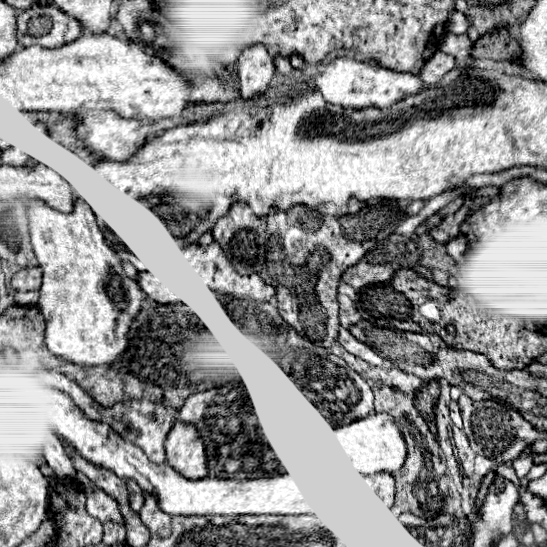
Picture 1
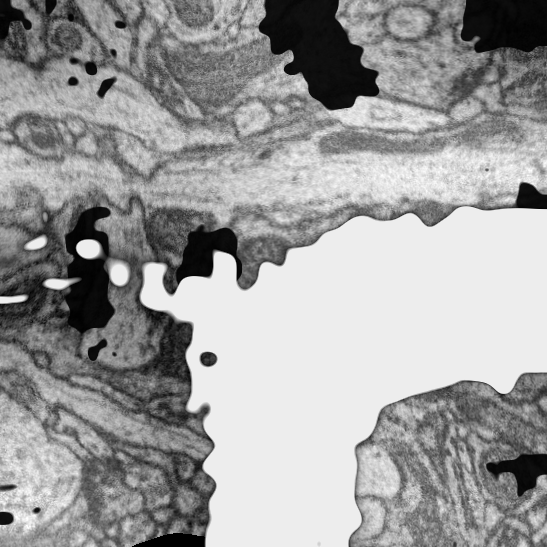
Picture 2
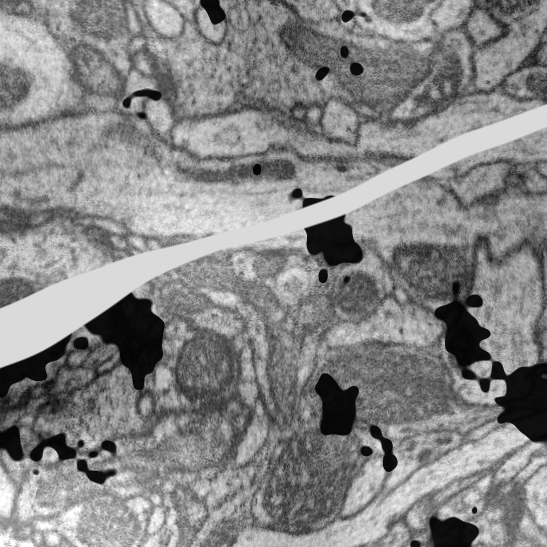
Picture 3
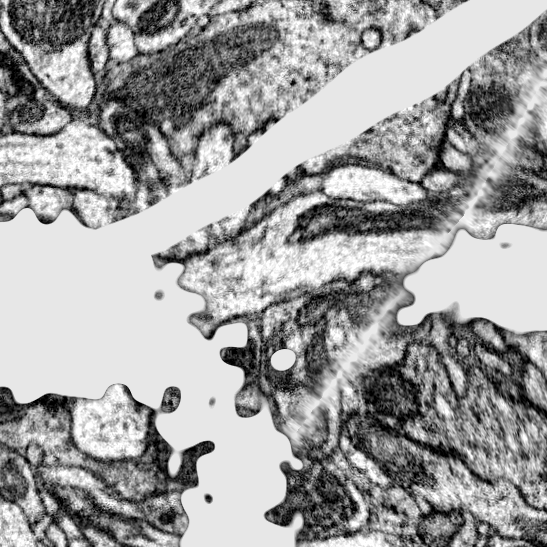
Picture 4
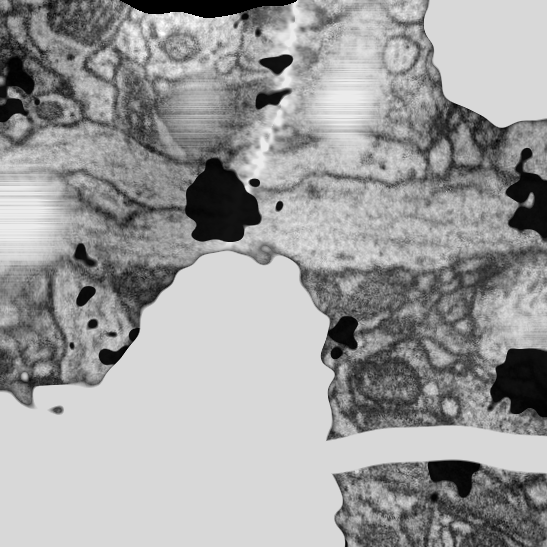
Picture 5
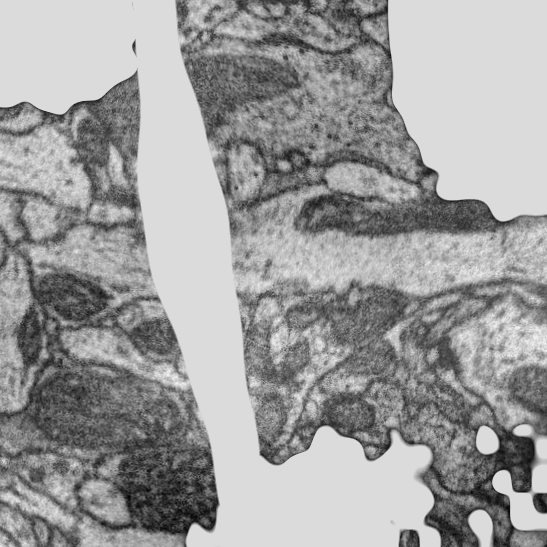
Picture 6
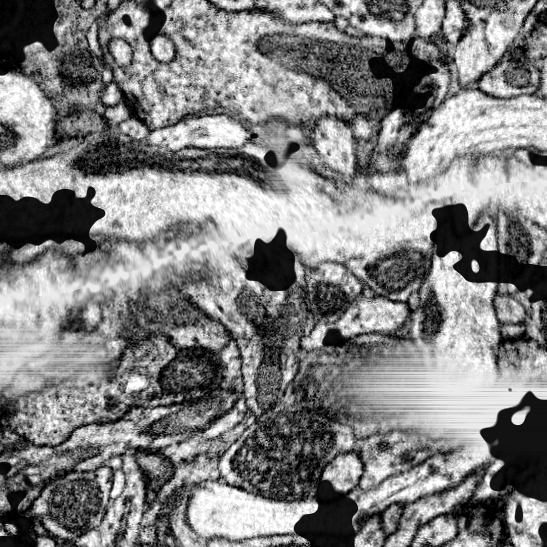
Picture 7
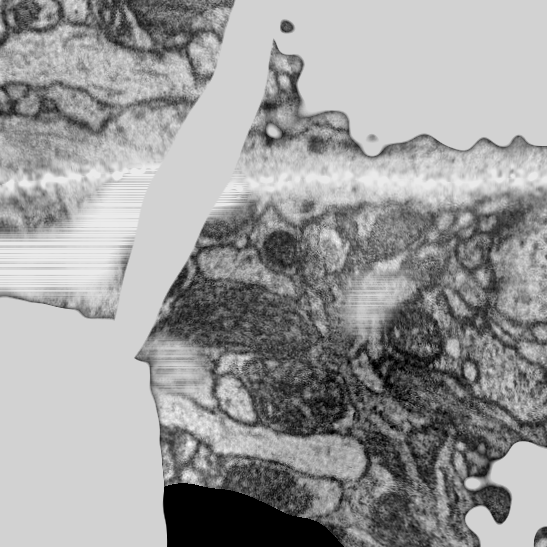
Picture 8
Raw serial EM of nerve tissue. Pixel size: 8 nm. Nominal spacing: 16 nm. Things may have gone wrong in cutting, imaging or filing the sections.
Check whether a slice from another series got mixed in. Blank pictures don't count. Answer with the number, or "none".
none

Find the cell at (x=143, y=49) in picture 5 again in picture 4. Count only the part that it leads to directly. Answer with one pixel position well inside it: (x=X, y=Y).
(x=122, y=46)

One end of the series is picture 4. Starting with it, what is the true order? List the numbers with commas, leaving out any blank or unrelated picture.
4, 6, 7, 1, 2, 3, 8, 5

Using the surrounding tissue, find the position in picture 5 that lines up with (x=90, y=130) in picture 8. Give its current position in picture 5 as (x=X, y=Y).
(x=114, y=223)

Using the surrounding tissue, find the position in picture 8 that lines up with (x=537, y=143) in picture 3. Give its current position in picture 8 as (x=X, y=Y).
(x=27, y=64)

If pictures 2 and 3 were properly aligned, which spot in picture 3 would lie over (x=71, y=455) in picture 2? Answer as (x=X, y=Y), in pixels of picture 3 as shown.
(x=536, y=475)

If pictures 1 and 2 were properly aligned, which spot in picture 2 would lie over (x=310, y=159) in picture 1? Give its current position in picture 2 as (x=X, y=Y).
(x=351, y=167)

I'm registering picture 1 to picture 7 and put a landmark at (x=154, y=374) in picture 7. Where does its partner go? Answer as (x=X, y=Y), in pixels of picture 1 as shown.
(x=414, y=302)

